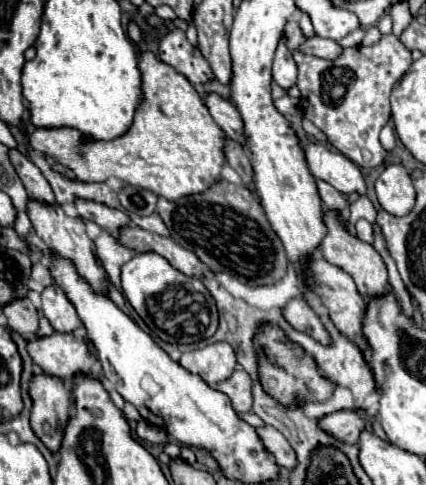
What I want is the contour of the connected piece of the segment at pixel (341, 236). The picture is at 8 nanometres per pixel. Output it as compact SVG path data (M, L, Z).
M327 210L325 212L325 224L329 228L327 236L321 240L321 246L319 246L319 252L335 266L339 266L341 270L345 270L357 284L361 296L365 298L379 298L379 296L387 296L391 292L391 286L389 286L389 278L387 278L387 266L383 262L383 258L379 256L379 252L371 246L371 244L365 244L361 242L357 236L351 236L347 232L347 228L337 220L337 214Z

